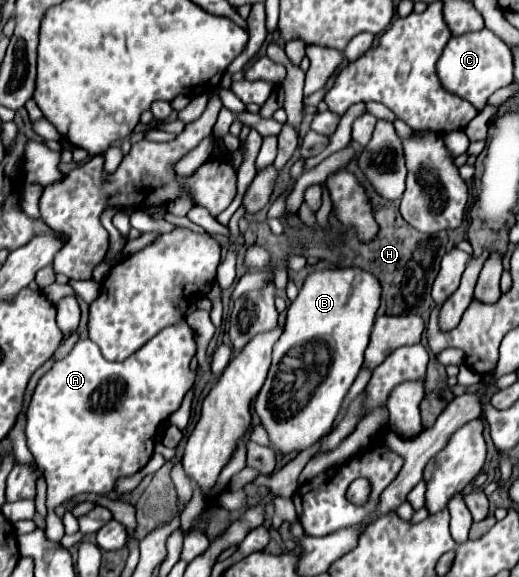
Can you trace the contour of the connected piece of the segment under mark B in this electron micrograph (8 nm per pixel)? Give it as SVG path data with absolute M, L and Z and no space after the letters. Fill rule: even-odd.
M321 269L313 271L305 279L297 299L287 309L283 335L273 349L273 365L269 369L263 389L253 403L253 411L261 417L261 423L269 433L273 451L299 453L311 447L319 437L329 433L343 403L343 397L347 395L363 365L363 353L369 345L369 333L379 305L381 283L377 283L377 277L373 277L373 273L365 273L365 269Z

